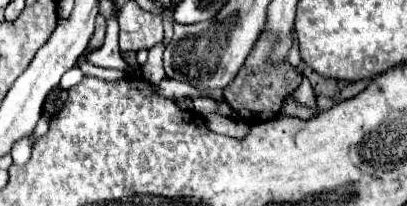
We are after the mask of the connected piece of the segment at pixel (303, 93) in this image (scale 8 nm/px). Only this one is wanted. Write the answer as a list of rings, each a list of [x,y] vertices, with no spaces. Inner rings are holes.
[[[306,77],[302,79],[302,85],[294,91],[294,99],[296,99],[296,103],[302,103],[310,109],[316,109],[316,95],[314,95],[314,91],[310,87],[310,81]]]

